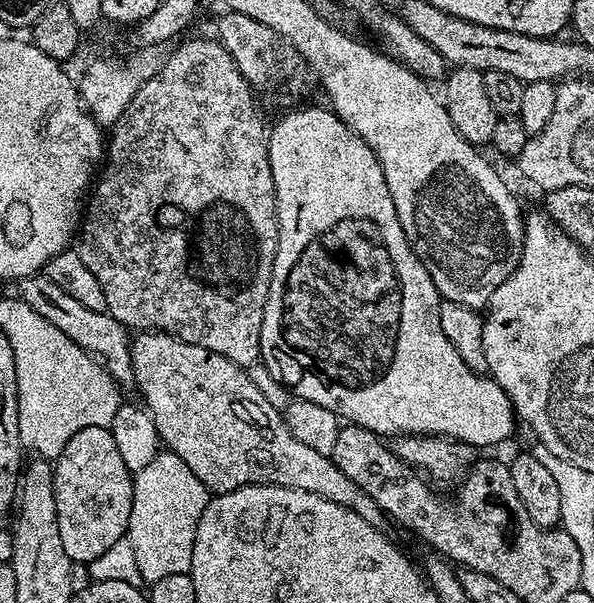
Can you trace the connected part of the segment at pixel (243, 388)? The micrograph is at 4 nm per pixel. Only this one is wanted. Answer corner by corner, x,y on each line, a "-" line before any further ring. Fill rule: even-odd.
149,330
134,335
131,343
131,372
134,385
139,385
139,390
143,393
144,400
142,399
142,401
145,403
145,409
150,414
153,424
157,424
160,443
170,453
181,456
181,460
185,460
185,464
189,464
190,470
193,471
193,476
197,476
197,480
201,480
201,484
205,484
212,495
228,494
236,490
237,487
246,485
284,486
285,488
300,490
301,492
313,492
333,504
341,504
341,508
352,510
357,516
361,516
361,520
365,520
370,526
383,528
386,527
385,524
388,525
389,519
383,513
383,509
361,487
353,484
353,480
349,480
349,476
345,476
345,472
341,472
341,468
337,468
337,464
330,456
317,452
314,448
309,448
309,444
301,444
301,440
297,440
297,436
293,436
293,432
289,432
281,410
274,407
273,404
269,404
265,396
257,390
256,384
253,384
253,381
250,380
248,371
244,367
238,366
235,362
230,362
229,359
217,352
209,352
197,344
183,342
180,338
175,338
171,334
161,334
158,330

